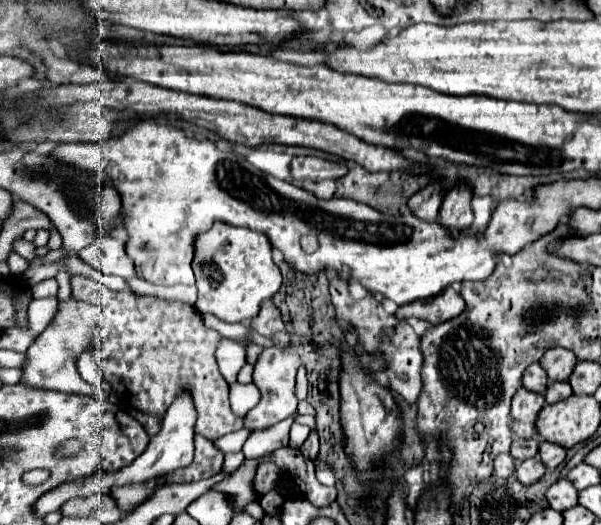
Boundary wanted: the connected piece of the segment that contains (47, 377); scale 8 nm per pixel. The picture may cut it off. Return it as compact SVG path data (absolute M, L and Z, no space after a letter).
M72 296L68 300L60 300L54 320L48 324L48 328L34 340L34 344L26 352L26 362L22 366L22 384L30 388L40 388L40 390L94 396L96 390L94 386L86 384L80 378L76 360L86 350L86 346L90 346L94 338L94 330L100 326L100 320L102 320L102 314L94 304L74 300Z

